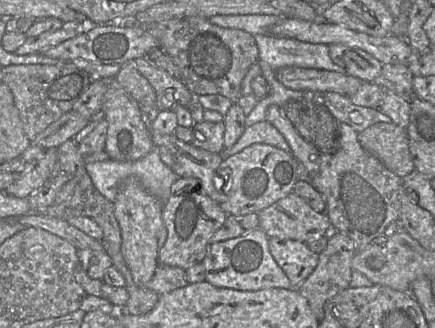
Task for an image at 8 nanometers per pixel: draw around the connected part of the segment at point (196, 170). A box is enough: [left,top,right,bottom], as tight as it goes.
[151,132,226,204]

